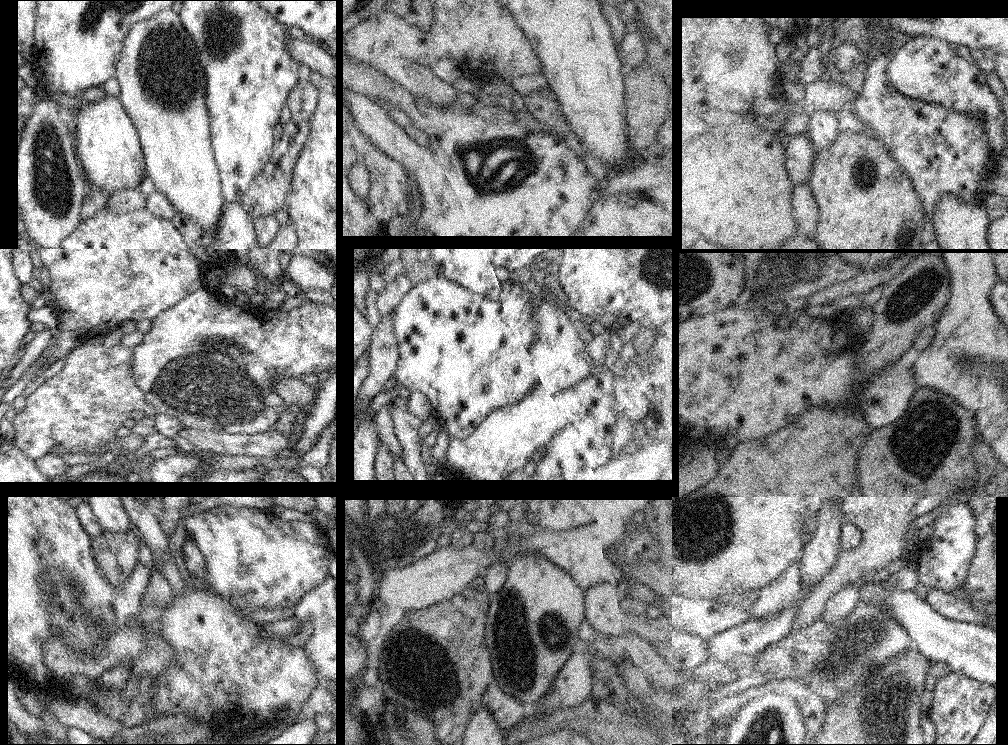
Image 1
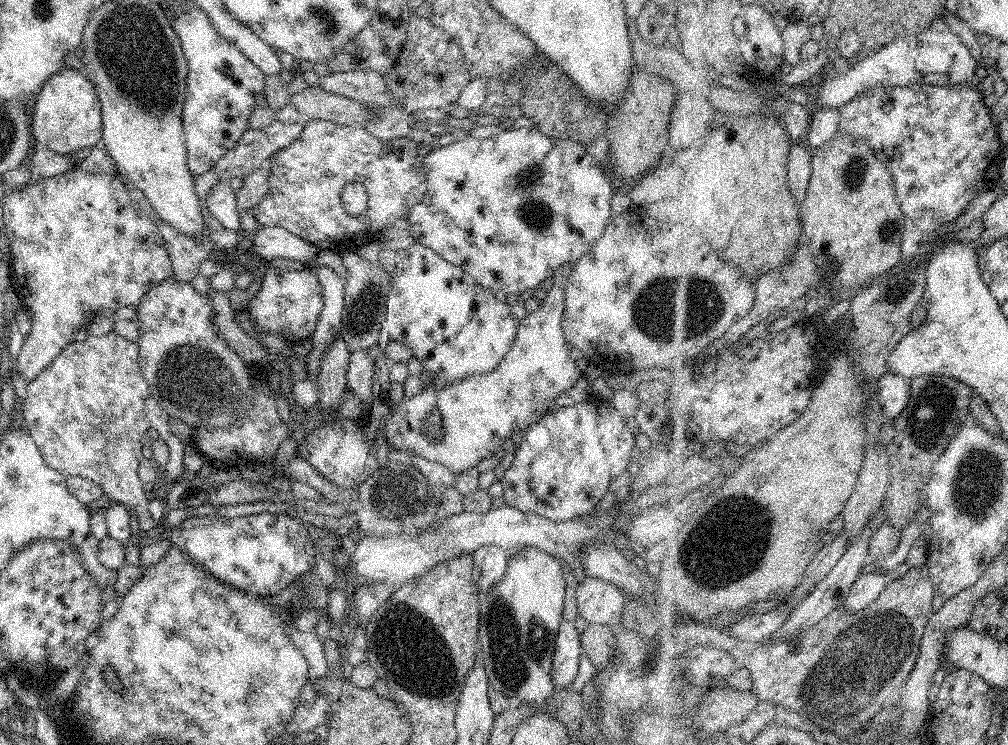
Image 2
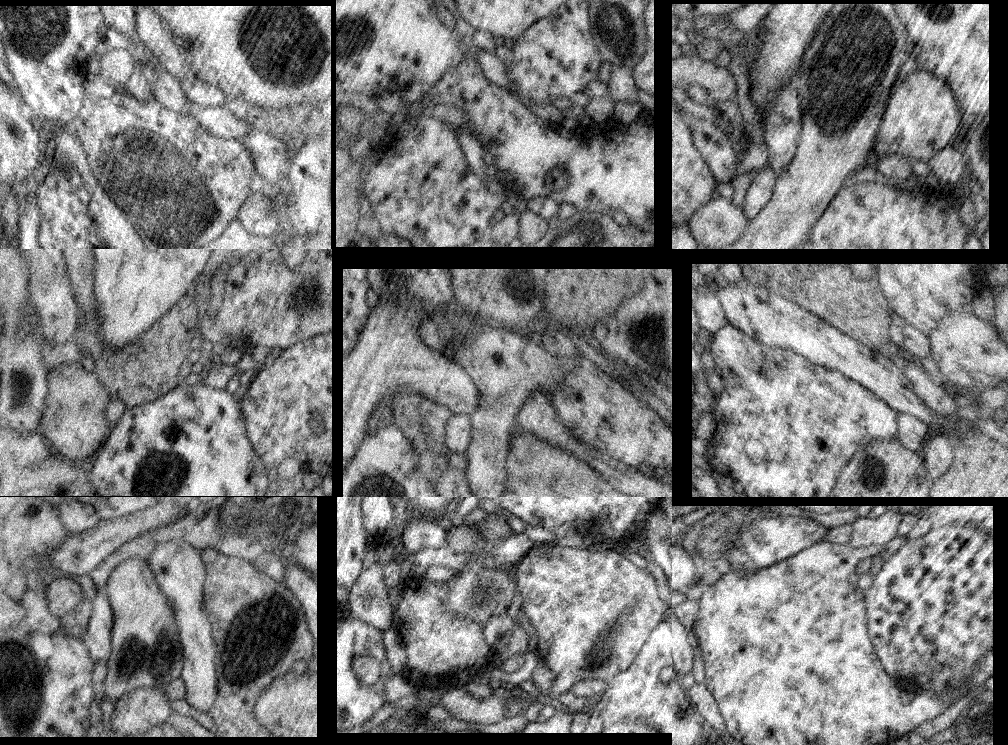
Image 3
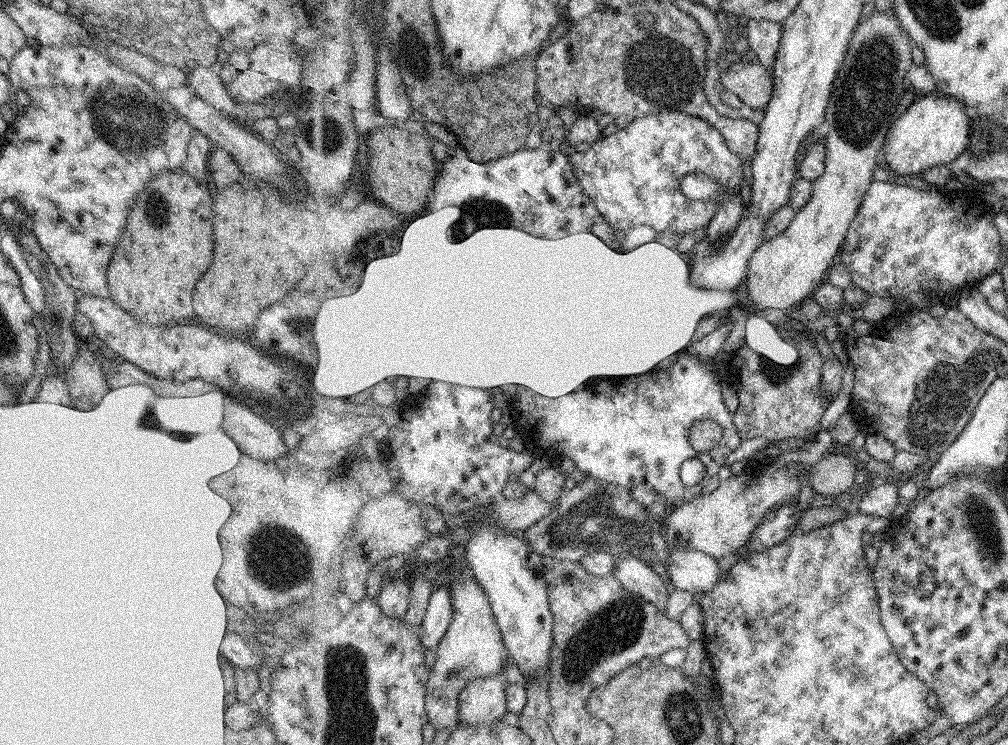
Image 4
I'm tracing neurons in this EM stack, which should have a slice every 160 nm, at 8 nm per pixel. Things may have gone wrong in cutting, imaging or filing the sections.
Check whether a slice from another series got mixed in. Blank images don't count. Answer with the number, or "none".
none

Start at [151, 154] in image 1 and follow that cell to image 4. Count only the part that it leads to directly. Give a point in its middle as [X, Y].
[780, 275]

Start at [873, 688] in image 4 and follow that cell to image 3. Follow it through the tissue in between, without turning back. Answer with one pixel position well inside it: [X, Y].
[785, 652]

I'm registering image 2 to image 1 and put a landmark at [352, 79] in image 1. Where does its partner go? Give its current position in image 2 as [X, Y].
[356, 119]

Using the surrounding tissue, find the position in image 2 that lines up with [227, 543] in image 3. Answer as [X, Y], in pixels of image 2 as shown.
[438, 551]

